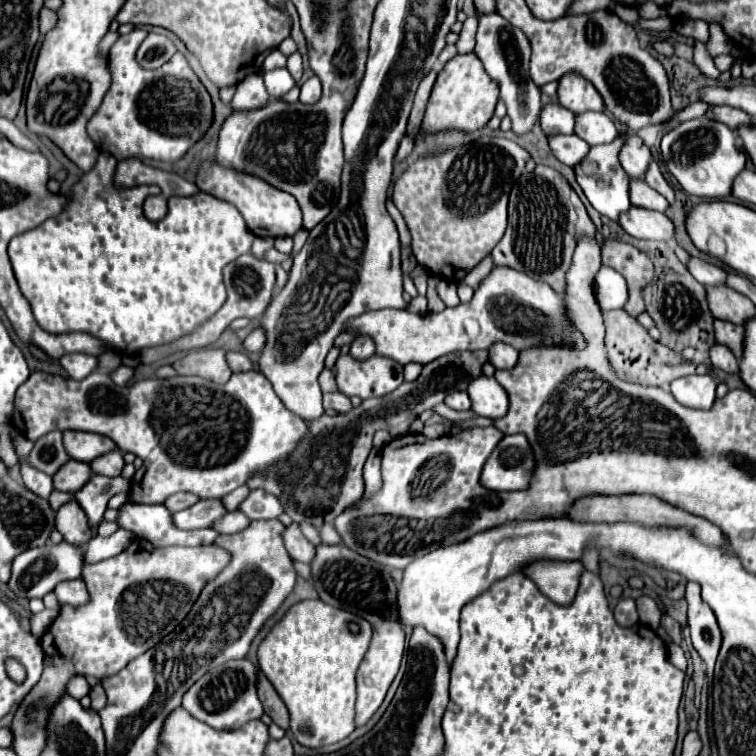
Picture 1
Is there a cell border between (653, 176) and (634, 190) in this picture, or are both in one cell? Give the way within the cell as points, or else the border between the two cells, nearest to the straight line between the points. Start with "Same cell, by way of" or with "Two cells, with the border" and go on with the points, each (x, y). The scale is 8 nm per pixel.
Two cells, with the border (645, 180), (649, 187), (652, 187), (663, 195), (665, 199), (668, 199), (670, 204)

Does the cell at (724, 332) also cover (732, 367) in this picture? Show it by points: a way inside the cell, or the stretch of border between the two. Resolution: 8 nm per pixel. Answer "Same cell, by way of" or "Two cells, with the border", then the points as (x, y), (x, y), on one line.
Two cells, with the border (716, 342), (719, 342), (721, 345), (727, 346), (736, 355), (736, 358), (739, 361)

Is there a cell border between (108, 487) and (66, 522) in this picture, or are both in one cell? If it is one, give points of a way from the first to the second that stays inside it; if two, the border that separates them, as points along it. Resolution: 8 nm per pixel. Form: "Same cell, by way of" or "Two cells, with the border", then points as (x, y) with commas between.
Two cells, with the border (74, 500), (79, 502), (79, 505), (82, 507), (82, 510), (87, 514), (88, 522), (90, 523), (90, 526), (92, 528)

